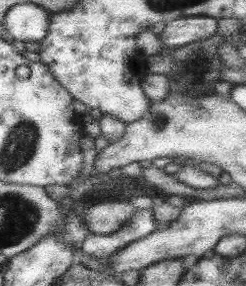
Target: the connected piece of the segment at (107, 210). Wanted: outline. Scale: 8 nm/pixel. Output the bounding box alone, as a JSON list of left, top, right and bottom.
[82,202,134,235]

